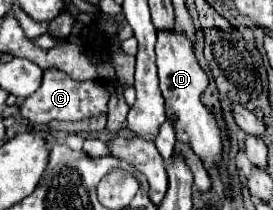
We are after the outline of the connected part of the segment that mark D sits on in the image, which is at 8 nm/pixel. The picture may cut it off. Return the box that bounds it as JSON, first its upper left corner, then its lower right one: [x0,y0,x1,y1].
[157,33,221,167]

